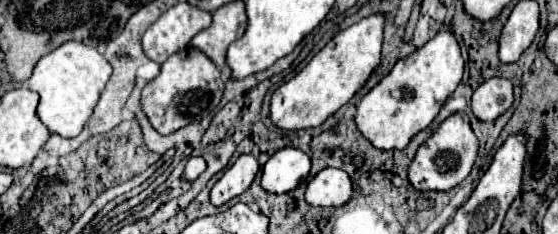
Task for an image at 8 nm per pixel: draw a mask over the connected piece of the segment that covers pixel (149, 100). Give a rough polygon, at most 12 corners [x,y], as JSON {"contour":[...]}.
{"contour":[[191,46],[141,92],[159,134],[215,110],[225,82]]}

